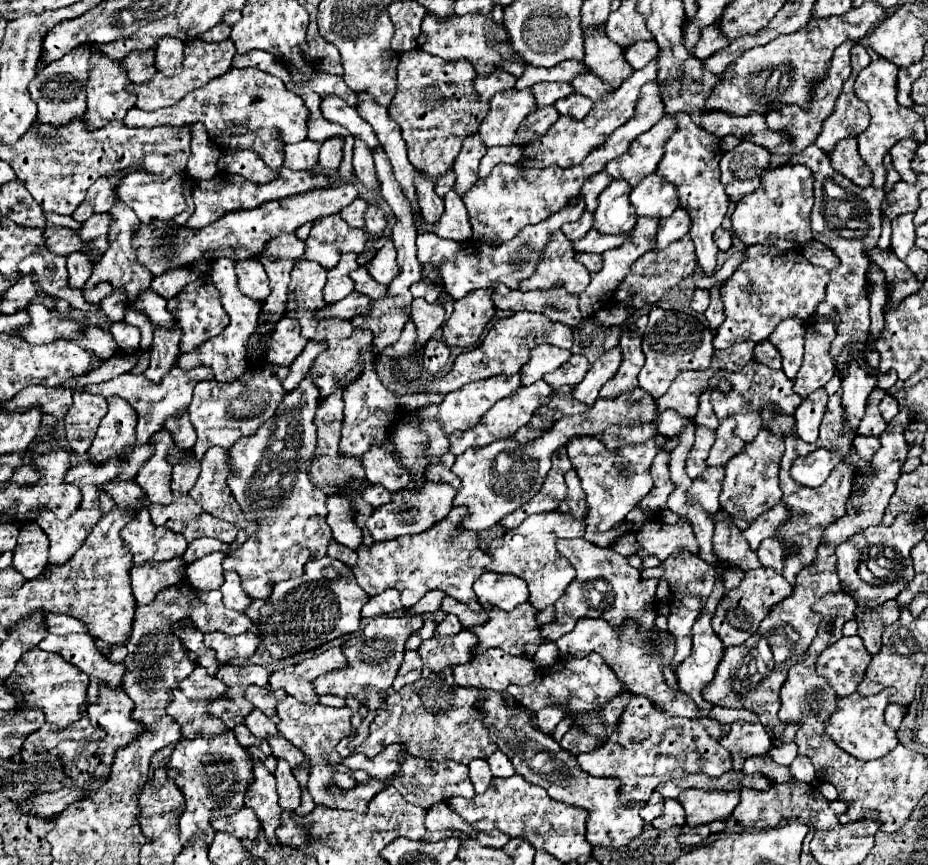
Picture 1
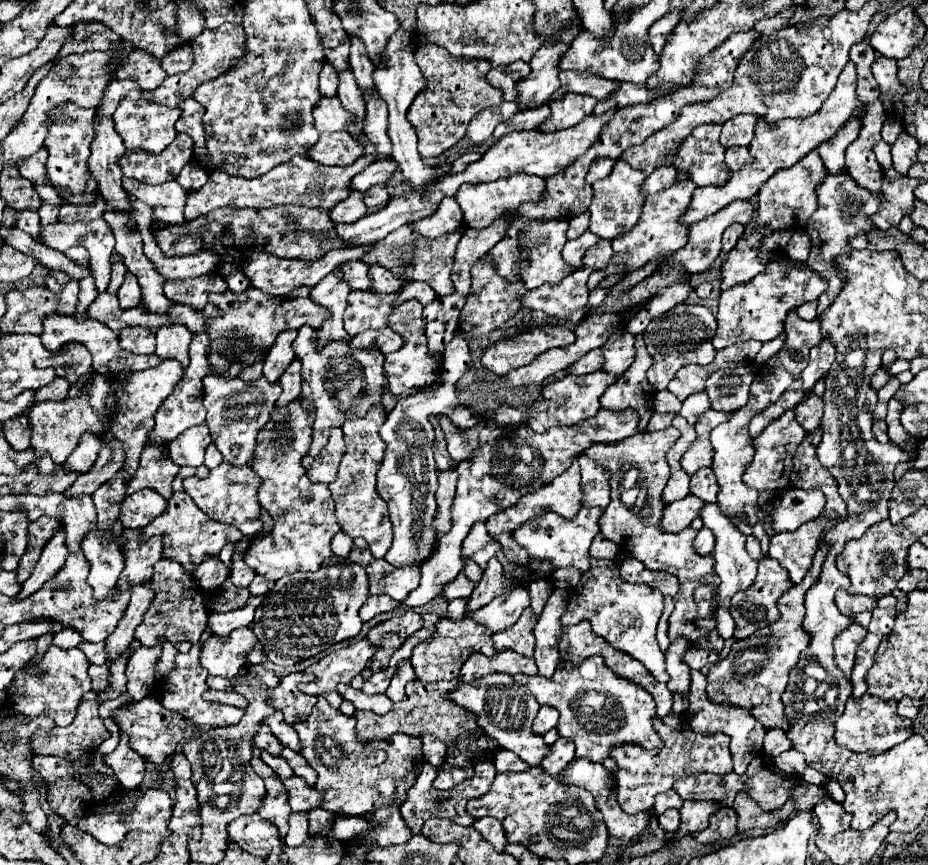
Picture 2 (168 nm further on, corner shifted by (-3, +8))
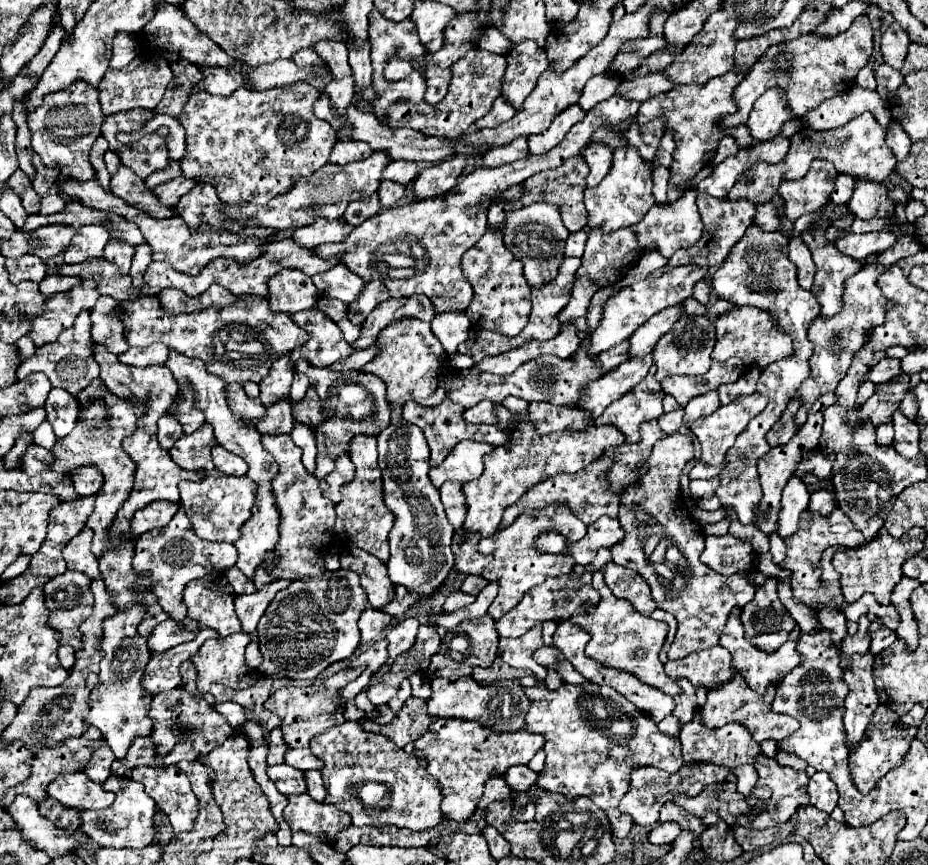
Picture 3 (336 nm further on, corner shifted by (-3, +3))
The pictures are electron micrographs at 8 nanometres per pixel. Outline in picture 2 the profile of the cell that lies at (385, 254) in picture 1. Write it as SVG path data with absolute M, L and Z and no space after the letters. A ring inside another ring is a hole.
M378 264L370 266L370 274L372 274L372 280L374 280L372 290L374 290L374 292L380 292L380 294L398 292L398 288L400 288L400 284L402 284L400 278L398 278L392 270L388 270L388 268L384 268L384 266L378 266Z

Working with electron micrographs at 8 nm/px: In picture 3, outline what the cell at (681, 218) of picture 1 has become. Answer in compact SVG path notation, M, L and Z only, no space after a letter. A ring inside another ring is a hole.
M862 113L860 117L852 119L844 127L830 129L830 131L802 129L796 135L792 135L790 141L792 141L792 149L788 151L788 157L780 161L780 165L764 165L764 163L756 165L756 169L752 171L754 173L752 183L738 181L732 187L732 193L728 193L728 199L744 197L748 201L768 203L776 195L782 181L802 179L808 173L810 163L814 159L826 159L834 163L838 173L848 173L854 179L866 179L866 181L878 181L878 183L882 183L894 171L894 165L896 165L896 157L884 141L884 129L880 129L880 123L872 113Z

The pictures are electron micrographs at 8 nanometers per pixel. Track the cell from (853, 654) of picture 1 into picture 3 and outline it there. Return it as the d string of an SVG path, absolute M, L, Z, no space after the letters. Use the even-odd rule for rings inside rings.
M860 617L860 621L858 621L858 633L844 639L842 651L848 653L848 655L852 655L852 653L866 655L868 649L870 649L870 633L868 633L868 629L870 629L868 617Z

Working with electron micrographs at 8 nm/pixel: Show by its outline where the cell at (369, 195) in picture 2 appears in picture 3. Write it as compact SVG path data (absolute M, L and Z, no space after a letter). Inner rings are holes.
M382 181L378 195L380 195L380 203L384 209L390 209L402 195L404 195L404 185L396 183L396 181Z

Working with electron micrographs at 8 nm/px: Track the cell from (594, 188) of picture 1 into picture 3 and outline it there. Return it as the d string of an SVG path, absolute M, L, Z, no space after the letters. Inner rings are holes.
M594 143L584 151L584 159L590 167L588 187L596 187L612 167L612 149L606 143Z

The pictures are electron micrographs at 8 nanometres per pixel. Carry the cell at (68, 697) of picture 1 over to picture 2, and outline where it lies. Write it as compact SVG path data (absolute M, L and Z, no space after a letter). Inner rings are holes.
M50 646L38 662L28 662L20 668L16 680L8 688L8 706L20 714L52 716L58 726L68 726L76 716L76 706L80 704L82 696L90 690L88 666L90 662L82 650L62 650ZM32 670L38 670L38 674L32 674Z

